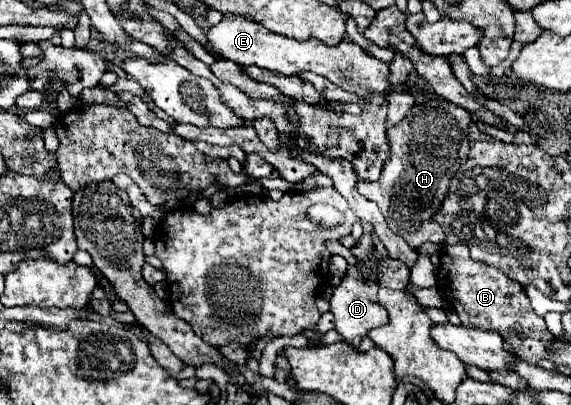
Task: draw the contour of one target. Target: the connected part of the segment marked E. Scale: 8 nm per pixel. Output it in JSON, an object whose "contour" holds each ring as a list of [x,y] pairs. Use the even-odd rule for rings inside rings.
{"contour":[[[224,16],[220,24],[210,26],[206,30],[206,38],[208,38],[210,54],[214,58],[232,60],[238,66],[254,64],[258,68],[264,68],[270,72],[280,72],[286,76],[298,74],[302,70],[312,70],[312,72],[328,78],[336,86],[344,88],[346,92],[360,94],[360,96],[384,94],[388,90],[388,74],[390,74],[388,64],[366,54],[354,42],[350,42],[350,44],[340,42],[338,46],[328,46],[328,44],[322,44],[320,40],[314,40],[314,38],[294,40],[294,38],[276,34],[246,16]],[[358,56],[360,56],[360,62],[358,62]]]}

